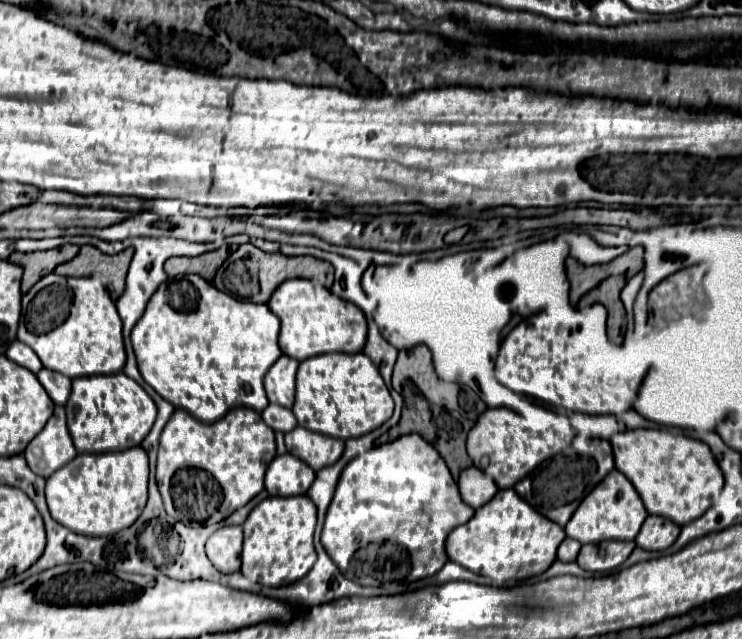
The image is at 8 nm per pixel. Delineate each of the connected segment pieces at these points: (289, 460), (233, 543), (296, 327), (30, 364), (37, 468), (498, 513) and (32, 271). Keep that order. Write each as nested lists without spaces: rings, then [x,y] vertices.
[[[293,454],[273,458],[265,474],[265,490],[271,496],[305,494],[315,480],[315,472]]]
[[[223,526],[207,540],[207,558],[219,572],[237,572],[241,568],[241,526]]]
[[[285,280],[275,288],[267,302],[269,310],[281,320],[279,332],[279,348],[285,356],[295,360],[307,360],[311,356],[327,354],[327,352],[361,352],[367,338],[367,322],[363,312],[347,302],[331,294],[325,286],[313,280]]]
[[[13,342],[13,344],[7,348],[5,356],[7,356],[9,360],[17,362],[19,366],[31,370],[33,374],[37,374],[37,372],[43,368],[43,364],[41,364],[41,360],[37,358],[37,354],[35,354],[27,344],[23,344],[23,342]]]
[[[55,406],[45,428],[25,448],[25,460],[35,474],[49,478],[77,454],[65,420],[65,408]]]
[[[509,488],[499,490],[493,500],[475,510],[475,516],[467,524],[457,526],[449,534],[445,550],[455,564],[493,578],[495,582],[507,582],[525,580],[545,572],[557,560],[557,546],[563,538],[565,530],[561,526],[537,514],[513,488]]]
[[[65,244],[61,248],[53,248],[53,250],[45,250],[45,252],[29,252],[29,254],[13,252],[9,256],[9,260],[23,268],[21,292],[25,294],[45,274],[51,274],[57,264],[69,262],[77,252],[79,252],[79,246],[75,246],[75,244]]]

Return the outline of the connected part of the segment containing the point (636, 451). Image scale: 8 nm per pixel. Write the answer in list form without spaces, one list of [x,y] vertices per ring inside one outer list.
[[[625,430],[611,440],[615,468],[625,474],[639,492],[649,514],[665,516],[679,526],[697,520],[723,490],[723,474],[709,446],[701,440],[663,430]]]

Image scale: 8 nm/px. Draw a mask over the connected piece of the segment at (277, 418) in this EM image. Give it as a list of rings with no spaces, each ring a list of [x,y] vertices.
[[[269,404],[261,412],[261,416],[263,416],[263,422],[277,432],[289,432],[297,426],[297,418],[293,416],[293,412],[289,408],[283,408],[277,404]]]

